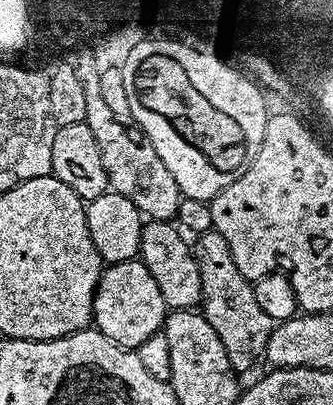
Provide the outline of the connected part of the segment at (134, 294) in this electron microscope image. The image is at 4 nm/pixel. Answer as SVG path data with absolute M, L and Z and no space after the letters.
M138 258L113 263L102 268L95 290L94 326L119 347L138 349L141 341L160 334L167 322L169 308L157 289L153 273Z

